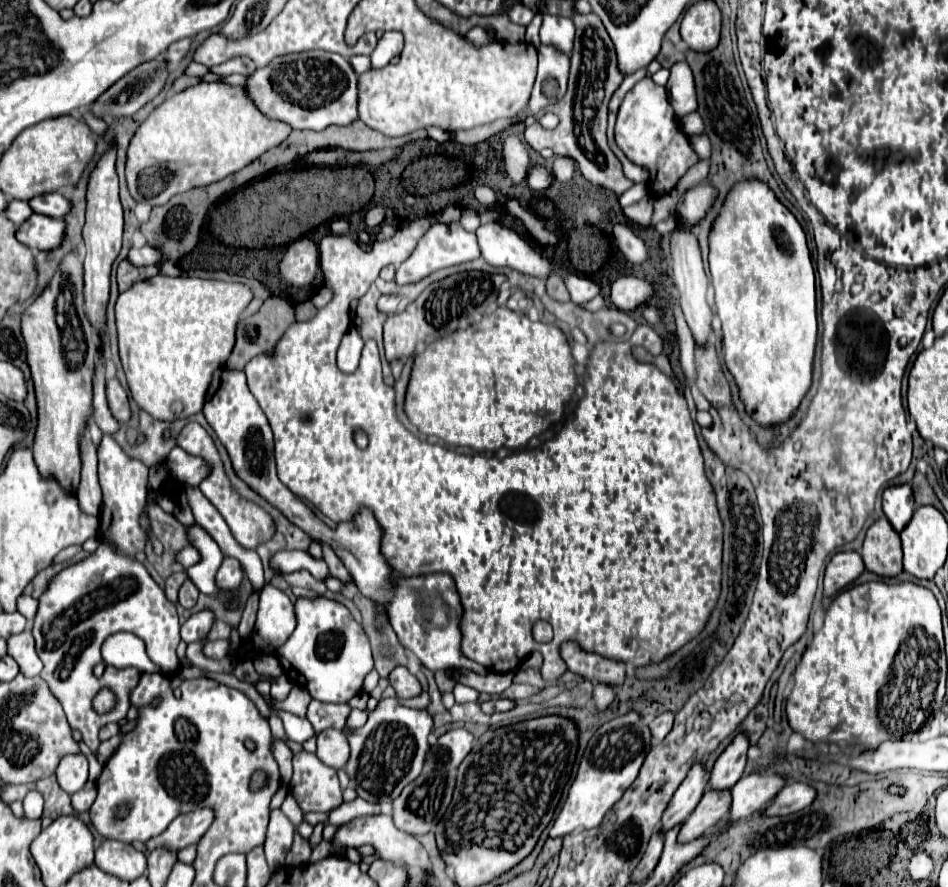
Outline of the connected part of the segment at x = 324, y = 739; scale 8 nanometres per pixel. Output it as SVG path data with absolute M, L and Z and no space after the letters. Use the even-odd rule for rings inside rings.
M328 730L318 734L318 750L316 756L330 768L340 770L346 766L350 758L350 746L346 734L340 730Z

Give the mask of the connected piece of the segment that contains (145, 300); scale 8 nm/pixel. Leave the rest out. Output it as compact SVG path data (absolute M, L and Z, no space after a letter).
M162 274L136 282L132 288L122 292L116 300L118 352L132 400L138 404L138 408L156 420L188 418L200 412L204 404L204 392L208 390L208 380L216 368L226 364L228 352L234 344L236 324L250 300L252 292L244 284L186 276L170 278Z

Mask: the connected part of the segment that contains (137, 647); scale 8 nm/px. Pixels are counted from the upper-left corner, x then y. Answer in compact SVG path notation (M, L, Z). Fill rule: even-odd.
M118 632L110 636L102 646L102 656L106 664L112 664L116 668L134 666L140 672L160 672L160 668L146 656L144 642L128 632Z

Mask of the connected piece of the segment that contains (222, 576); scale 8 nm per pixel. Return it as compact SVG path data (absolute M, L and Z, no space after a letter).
M224 558L216 576L215 582L218 588L238 588L244 578L242 565L235 558Z

